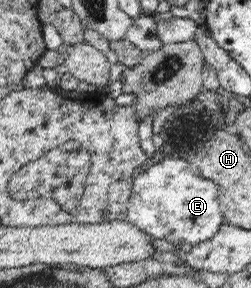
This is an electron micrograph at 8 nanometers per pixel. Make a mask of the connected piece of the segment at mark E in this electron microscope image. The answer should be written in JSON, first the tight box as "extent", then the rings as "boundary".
{"extent":[127,158,224,245],"boundary":[[[166,158],[140,173],[133,181],[127,220],[154,238],[173,244],[195,245],[214,236],[224,222],[218,186],[214,181],[196,176],[186,160]]]}

